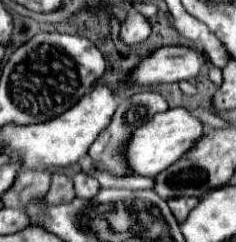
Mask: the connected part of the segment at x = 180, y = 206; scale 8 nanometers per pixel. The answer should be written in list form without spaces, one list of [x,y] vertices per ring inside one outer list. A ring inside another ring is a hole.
[[[180,196],[180,198],[172,198],[168,200],[168,206],[172,210],[172,214],[176,216],[178,222],[184,222],[184,218],[188,216],[188,212],[196,206],[198,198],[192,198],[192,196]]]

